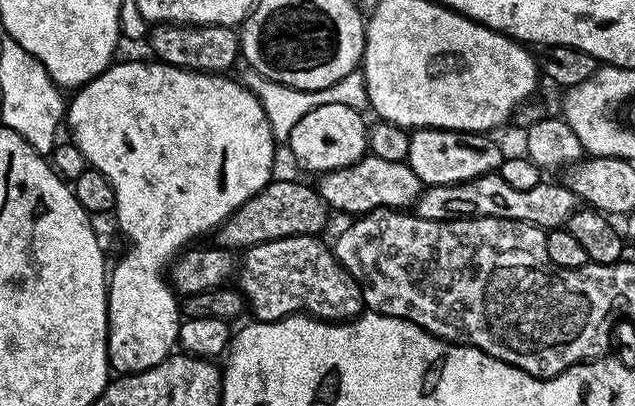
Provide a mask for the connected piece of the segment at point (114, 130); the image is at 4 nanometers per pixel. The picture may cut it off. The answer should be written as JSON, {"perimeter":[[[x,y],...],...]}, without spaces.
{"perimeter":[[[151,61],[152,63],[120,63],[113,62],[98,77],[94,77],[85,87],[79,88],[76,95],[66,107],[66,127],[72,130],[70,136],[74,143],[84,155],[85,160],[95,170],[100,171],[114,185],[114,197],[116,198],[116,209],[114,218],[120,226],[120,231],[132,242],[132,248],[120,259],[120,264],[110,271],[110,282],[108,285],[108,361],[111,370],[116,373],[131,373],[133,371],[145,371],[173,354],[178,343],[180,334],[180,321],[182,318],[182,307],[178,302],[178,296],[172,290],[169,280],[166,278],[166,268],[172,260],[185,250],[199,235],[215,232],[216,228],[238,210],[243,203],[254,193],[267,185],[273,178],[272,158],[276,155],[277,144],[272,137],[270,121],[253,91],[248,90],[243,82],[236,83],[224,73],[205,73],[202,71],[184,71],[181,67],[172,67],[168,63]]]}

